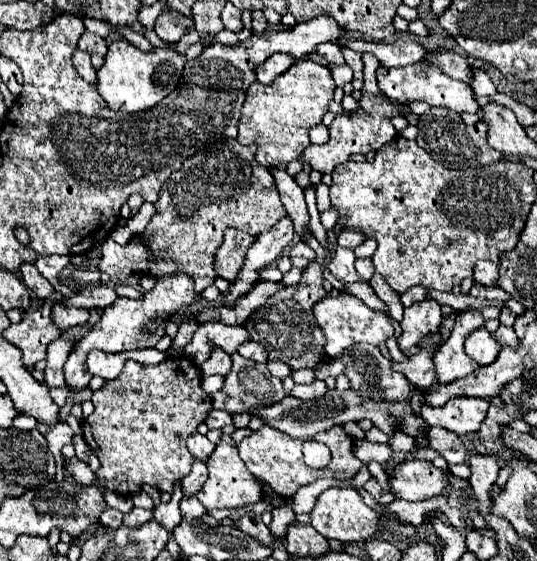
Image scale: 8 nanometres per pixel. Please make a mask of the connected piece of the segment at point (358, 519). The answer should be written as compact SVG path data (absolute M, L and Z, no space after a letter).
M349 486L345 488L329 488L325 490L315 508L311 510L311 526L323 534L327 540L339 540L343 544L347 542L363 542L371 536L379 534L379 514L373 512L369 506L365 506L361 494Z

